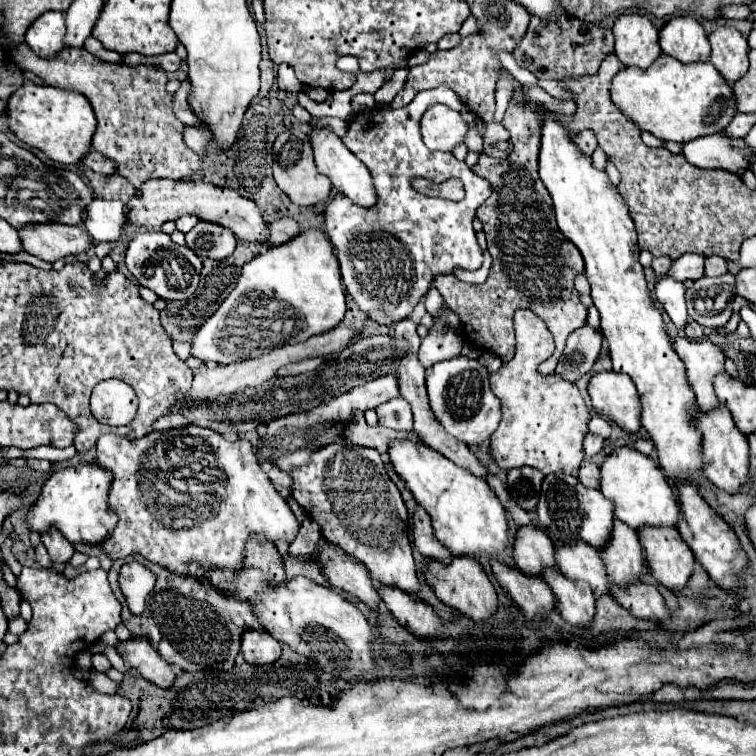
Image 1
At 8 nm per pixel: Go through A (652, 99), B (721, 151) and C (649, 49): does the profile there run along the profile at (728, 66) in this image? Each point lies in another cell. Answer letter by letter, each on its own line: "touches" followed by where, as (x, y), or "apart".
A: touches (720, 73)
B: apart
C: apart

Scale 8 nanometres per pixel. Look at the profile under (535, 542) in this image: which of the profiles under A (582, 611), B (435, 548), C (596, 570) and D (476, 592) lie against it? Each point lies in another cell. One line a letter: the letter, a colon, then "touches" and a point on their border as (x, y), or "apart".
A: touches (546, 568)
B: apart
C: touches (555, 556)
D: apart

